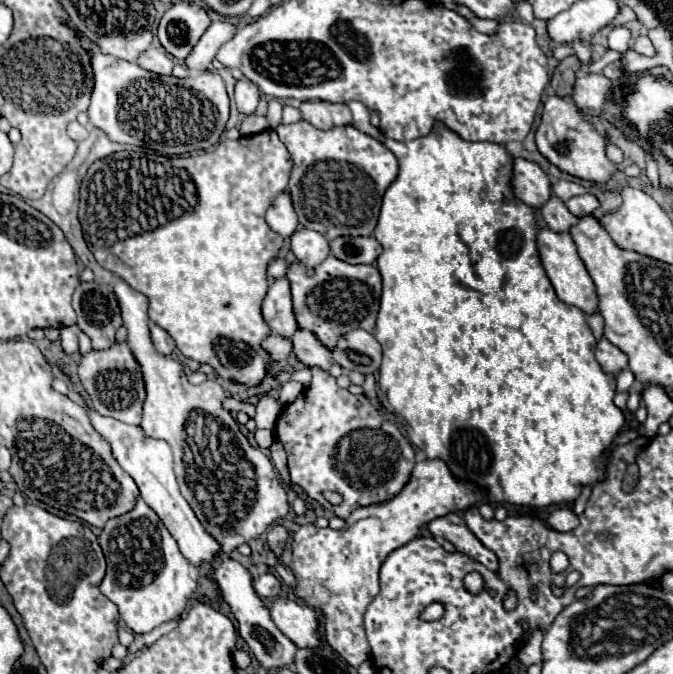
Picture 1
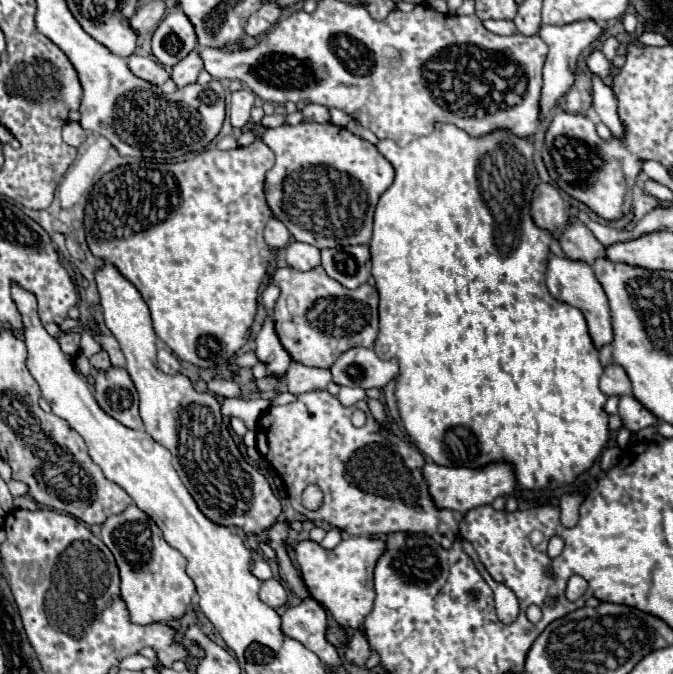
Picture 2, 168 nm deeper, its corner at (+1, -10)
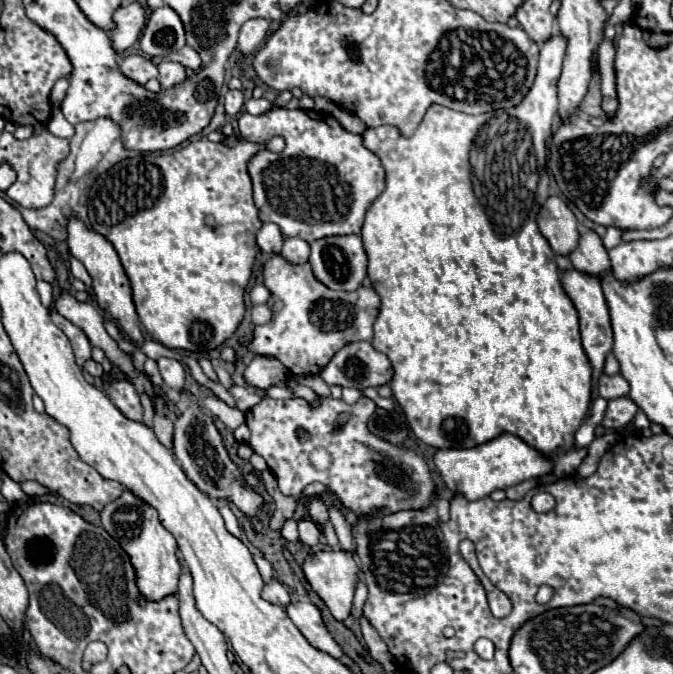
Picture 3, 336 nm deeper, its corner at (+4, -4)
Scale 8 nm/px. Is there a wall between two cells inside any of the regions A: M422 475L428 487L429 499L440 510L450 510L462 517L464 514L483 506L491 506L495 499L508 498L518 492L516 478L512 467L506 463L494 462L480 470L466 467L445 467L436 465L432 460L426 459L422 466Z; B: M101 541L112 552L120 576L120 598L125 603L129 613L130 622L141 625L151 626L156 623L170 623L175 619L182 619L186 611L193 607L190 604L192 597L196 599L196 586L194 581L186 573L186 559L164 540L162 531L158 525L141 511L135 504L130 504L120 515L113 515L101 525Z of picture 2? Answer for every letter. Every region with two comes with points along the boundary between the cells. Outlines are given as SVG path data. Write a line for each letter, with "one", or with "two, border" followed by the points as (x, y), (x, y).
A: one
B: one

